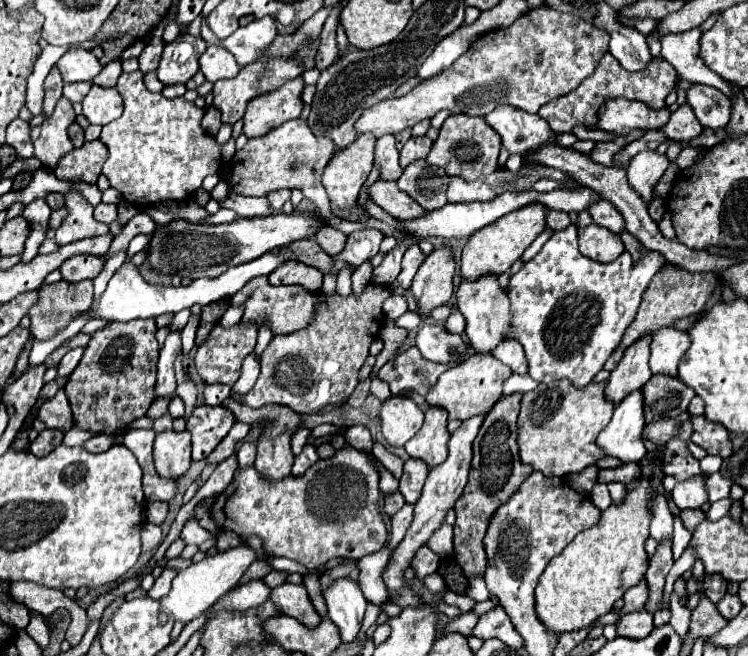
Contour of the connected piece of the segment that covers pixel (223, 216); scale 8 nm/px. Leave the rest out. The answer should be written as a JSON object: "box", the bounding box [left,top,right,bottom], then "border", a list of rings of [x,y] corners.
{"box":[205,209,237,225],"border":[[[219,209],[215,215],[211,215],[205,223],[217,225],[217,223],[229,223],[229,219],[237,219],[237,215],[231,209]]]}

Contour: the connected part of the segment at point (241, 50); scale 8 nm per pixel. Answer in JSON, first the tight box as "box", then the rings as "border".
{"box":[219,15,277,65],"border":[[[265,15],[263,19],[257,19],[247,27],[239,27],[231,37],[223,39],[219,45],[231,51],[239,65],[247,65],[263,55],[263,49],[275,39],[275,35],[277,35],[275,17]]]}

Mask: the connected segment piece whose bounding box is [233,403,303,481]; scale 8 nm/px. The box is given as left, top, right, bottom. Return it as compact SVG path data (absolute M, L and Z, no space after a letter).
M271 403L267 407L261 407L261 409L251 409L251 407L245 407L245 405L237 405L233 415L241 423L259 425L261 427L261 435L255 441L255 445L257 445L255 469L259 469L259 473L267 475L273 481L283 479L285 475L289 475L291 473L291 465L293 465L291 435L295 435L295 431L303 425L303 417L295 415L295 411L291 411L291 407L279 407L275 403Z

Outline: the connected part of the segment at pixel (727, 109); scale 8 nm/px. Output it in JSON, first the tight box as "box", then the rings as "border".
{"box":[687,83,731,129],"border":[[[693,83],[687,89],[687,103],[693,107],[703,127],[721,129],[731,119],[731,101],[715,87]]]}

